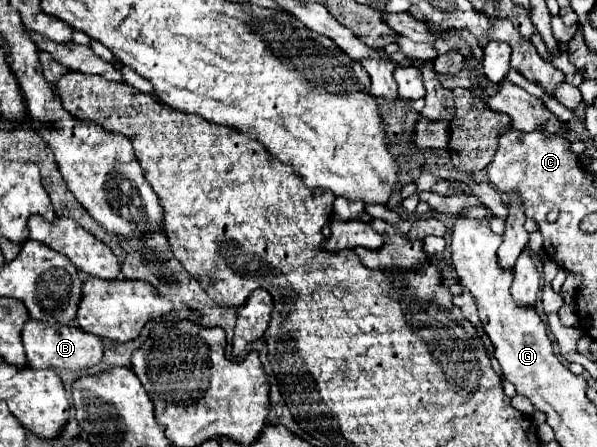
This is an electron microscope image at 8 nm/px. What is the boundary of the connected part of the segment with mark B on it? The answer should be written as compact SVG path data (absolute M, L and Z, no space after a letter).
M29 319L23 327L23 345L27 353L27 365L33 369L71 369L71 371L81 371L87 367L93 367L101 361L103 355L103 343L97 335L85 333L79 327L53 327L49 323L41 323L37 319Z

